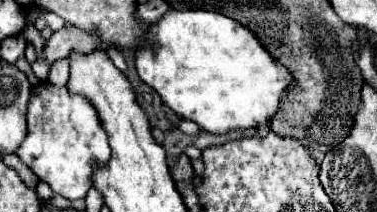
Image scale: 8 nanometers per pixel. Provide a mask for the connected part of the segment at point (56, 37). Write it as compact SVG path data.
M66 24L64 28L56 30L52 34L52 38L46 42L44 54L48 58L48 62L52 64L58 58L66 58L70 52L78 50L78 54L88 54L94 50L102 48L102 40L100 34L88 34L86 30L80 30L76 26Z

